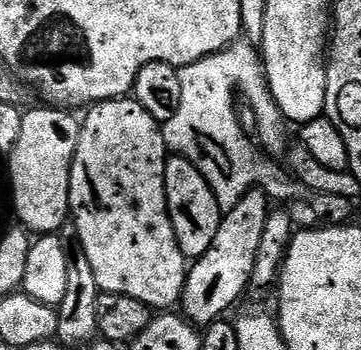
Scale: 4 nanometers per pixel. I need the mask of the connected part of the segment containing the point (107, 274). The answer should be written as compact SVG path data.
M133 97L106 99L102 103L93 104L86 113L86 119L84 115L78 129L78 144L70 166L70 215L72 216L72 226L78 234L78 246L88 257L88 265L92 265L92 273L96 277L99 292L107 291L108 293L120 293L124 297L136 297L136 301L140 301L151 309L177 308L182 302L182 291L186 287L188 260L176 241L176 233L172 229L172 221L166 208L164 173L166 172L168 152L161 126Z

